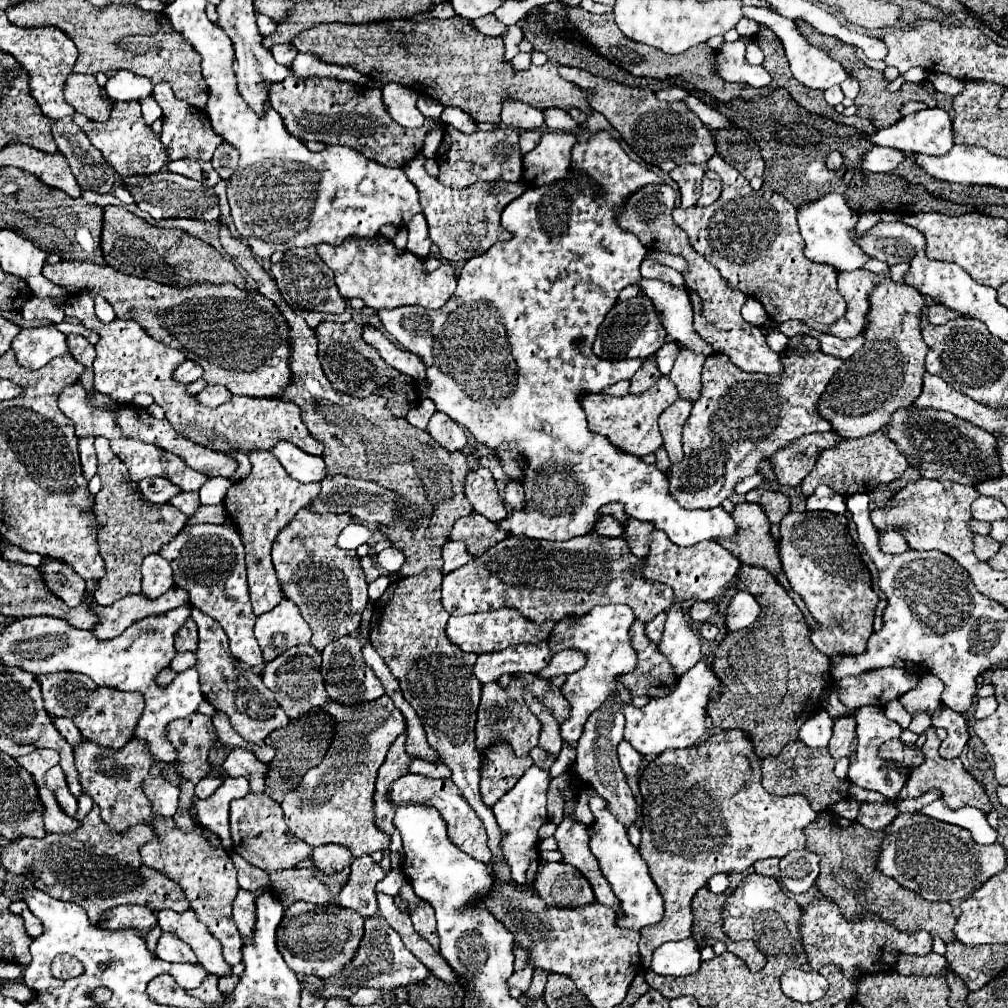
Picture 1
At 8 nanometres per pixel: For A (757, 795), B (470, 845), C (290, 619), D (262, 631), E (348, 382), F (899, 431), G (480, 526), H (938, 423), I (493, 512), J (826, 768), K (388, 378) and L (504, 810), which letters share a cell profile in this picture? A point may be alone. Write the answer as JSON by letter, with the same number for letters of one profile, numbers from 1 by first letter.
{"A":1,"B":2,"C":3,"D":3,"E":4,"F":5,"G":6,"H":5,"I":7,"J":8,"K":4,"L":9}

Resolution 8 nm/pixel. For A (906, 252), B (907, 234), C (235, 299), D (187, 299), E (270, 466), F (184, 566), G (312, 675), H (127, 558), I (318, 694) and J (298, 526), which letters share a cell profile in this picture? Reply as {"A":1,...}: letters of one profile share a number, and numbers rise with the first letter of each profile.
{"A":1,"B":1,"C":2,"D":2,"E":3,"F":4,"G":5,"H":6,"I":5,"J":7}

